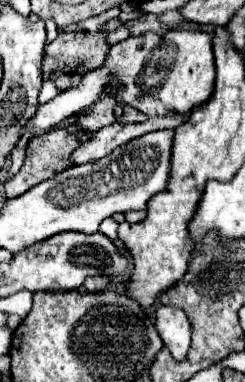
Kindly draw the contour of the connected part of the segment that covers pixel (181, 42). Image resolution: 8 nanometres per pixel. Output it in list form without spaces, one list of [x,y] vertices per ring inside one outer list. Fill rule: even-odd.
[[[170,30],[170,32],[166,32],[166,36],[156,36],[152,32],[148,32],[144,36],[130,36],[128,40],[114,44],[110,48],[110,54],[108,54],[104,66],[88,72],[76,88],[64,90],[56,98],[52,98],[50,102],[40,104],[36,116],[26,122],[22,134],[30,132],[34,138],[42,132],[52,130],[64,118],[78,114],[78,112],[84,112],[90,104],[94,104],[94,100],[100,98],[102,90],[106,86],[112,86],[112,84],[120,84],[120,94],[118,94],[120,104],[130,104],[134,108],[140,108],[142,112],[146,112],[146,116],[164,116],[168,112],[190,112],[194,106],[204,104],[208,100],[208,96],[214,92],[214,76],[216,76],[216,72],[214,72],[212,36],[208,32],[202,32],[202,30]]]

